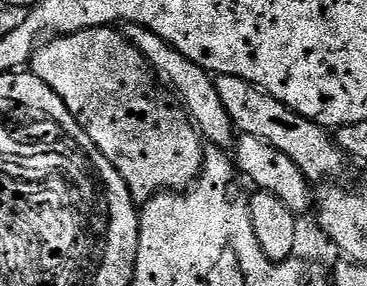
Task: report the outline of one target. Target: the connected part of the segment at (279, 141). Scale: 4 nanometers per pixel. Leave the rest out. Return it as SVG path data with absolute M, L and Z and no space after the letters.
M218 74L215 81L219 98L223 100L223 106L227 108L227 114L231 116L234 127L241 134L267 140L267 144L279 148L279 152L287 152L287 156L295 160L305 178L333 180L347 164L346 154L337 146L336 137L326 127L299 116L294 110L287 108L287 104L275 100L275 96L239 76Z

